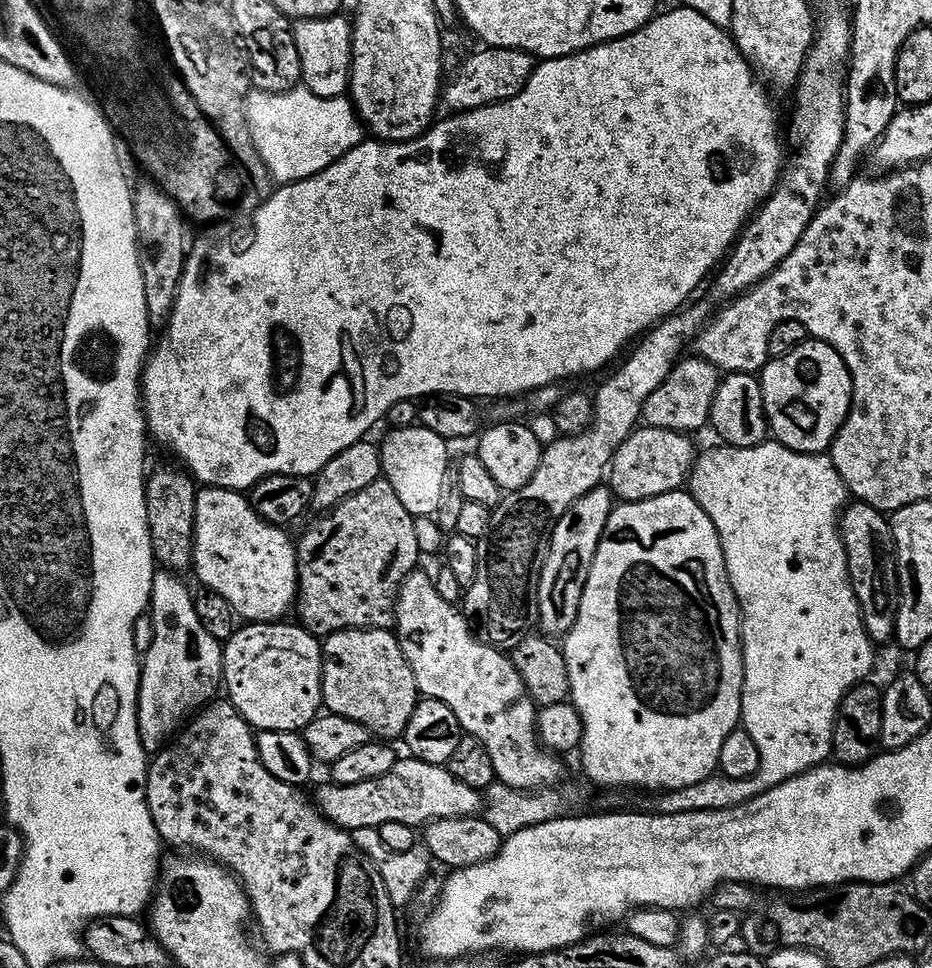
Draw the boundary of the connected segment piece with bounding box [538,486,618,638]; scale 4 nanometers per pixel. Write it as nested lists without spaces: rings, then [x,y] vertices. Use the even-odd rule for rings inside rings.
[[[601,486],[582,494],[578,502],[569,507],[568,513],[560,520],[555,521],[552,532],[552,549],[546,552],[542,560],[540,580],[540,620],[539,631],[549,638],[560,638],[572,629],[576,620],[576,610],[580,593],[581,581],[572,580],[567,584],[564,581],[564,572],[571,568],[587,569],[604,536],[606,526],[612,517],[613,508],[617,507],[618,500],[611,487]]]

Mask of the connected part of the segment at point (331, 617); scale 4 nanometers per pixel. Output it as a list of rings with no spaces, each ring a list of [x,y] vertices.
[[[386,478],[370,482],[366,490],[358,490],[353,496],[347,496],[323,520],[324,529],[320,536],[324,541],[320,544],[320,553],[316,561],[298,576],[302,589],[299,608],[304,615],[303,627],[316,634],[331,634],[344,628],[388,628],[400,586],[405,576],[417,567],[416,559],[420,556],[420,540],[416,537],[417,521],[406,510],[406,506],[402,506],[398,494],[394,494],[394,486],[390,486]]]

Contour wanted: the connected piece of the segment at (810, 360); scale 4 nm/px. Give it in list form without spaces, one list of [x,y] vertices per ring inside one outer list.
[[[809,338],[790,354],[769,359],[758,379],[771,435],[791,452],[827,453],[852,405],[852,379],[838,350]]]

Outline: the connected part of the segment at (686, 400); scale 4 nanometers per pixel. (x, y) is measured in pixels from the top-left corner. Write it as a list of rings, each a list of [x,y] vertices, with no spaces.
[[[694,356],[680,361],[675,371],[663,386],[644,404],[643,423],[649,428],[667,432],[693,434],[709,423],[708,415],[712,409],[712,395],[722,379],[719,368],[713,368],[708,360]]]

